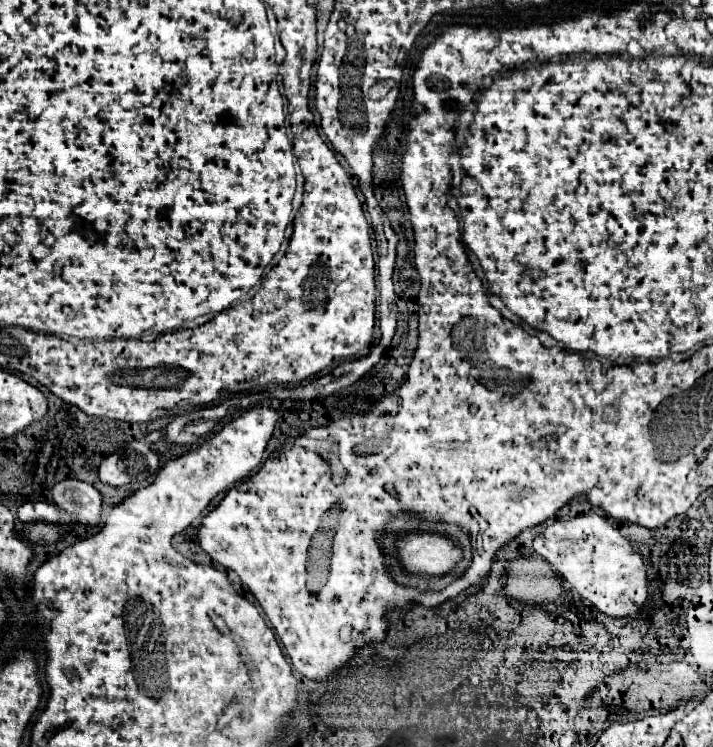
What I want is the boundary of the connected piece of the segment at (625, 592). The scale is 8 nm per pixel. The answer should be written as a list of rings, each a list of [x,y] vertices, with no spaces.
[[[594,510],[570,520],[554,520],[534,538],[532,548],[536,554],[546,558],[582,598],[590,600],[592,606],[608,616],[638,618],[642,608],[648,604],[646,566],[642,556],[634,552],[630,542]]]

